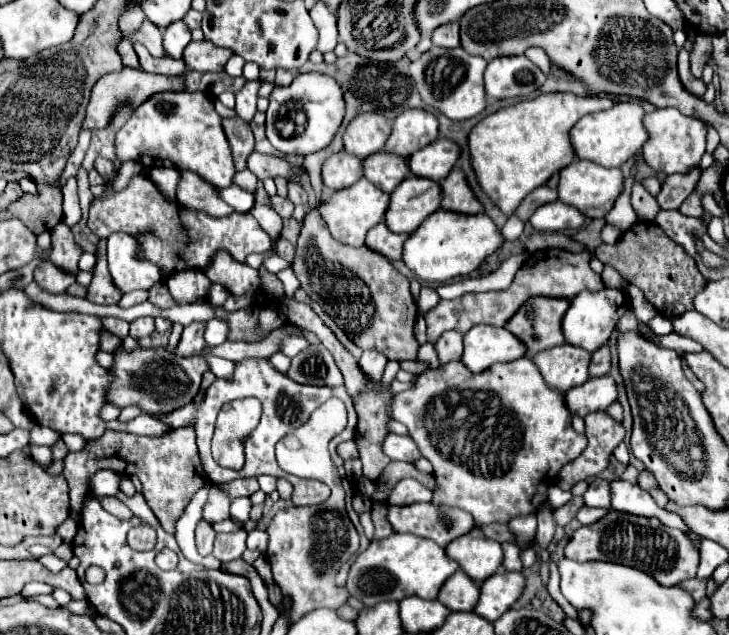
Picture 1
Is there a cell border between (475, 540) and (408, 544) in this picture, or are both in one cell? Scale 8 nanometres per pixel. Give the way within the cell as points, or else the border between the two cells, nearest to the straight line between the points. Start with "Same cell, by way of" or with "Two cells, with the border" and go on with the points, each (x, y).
Two cells, with the border (445, 548), (446, 555), (451, 560), (454, 560), (459, 565), (459, 568)

